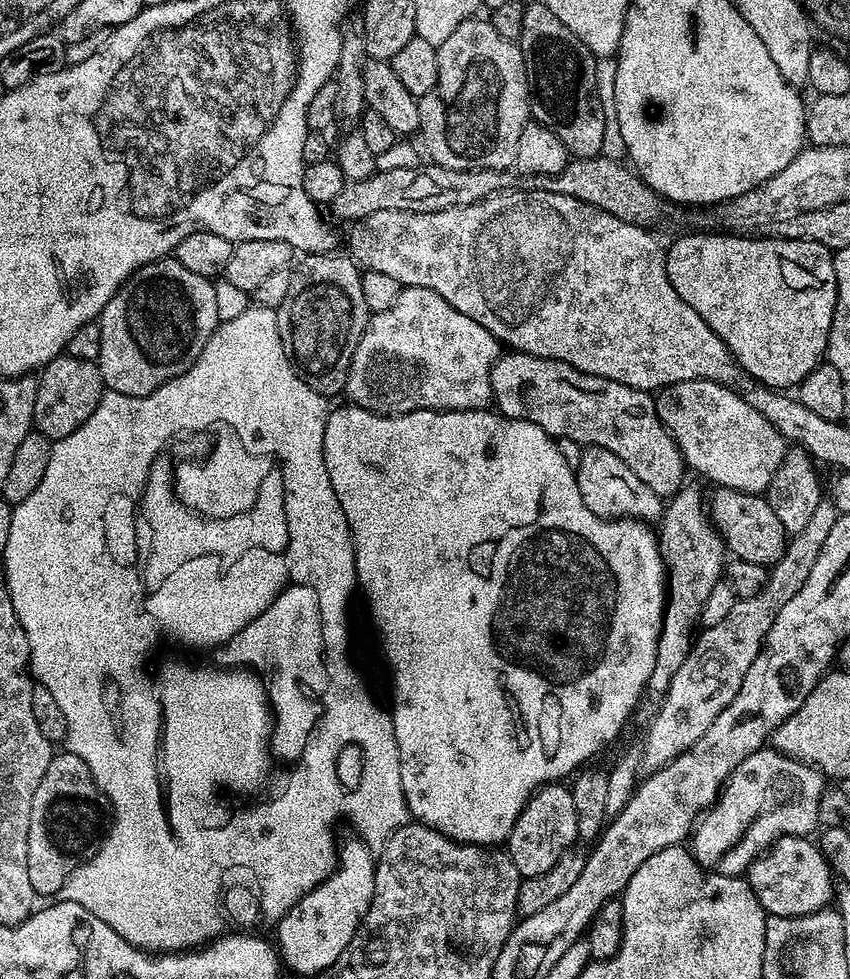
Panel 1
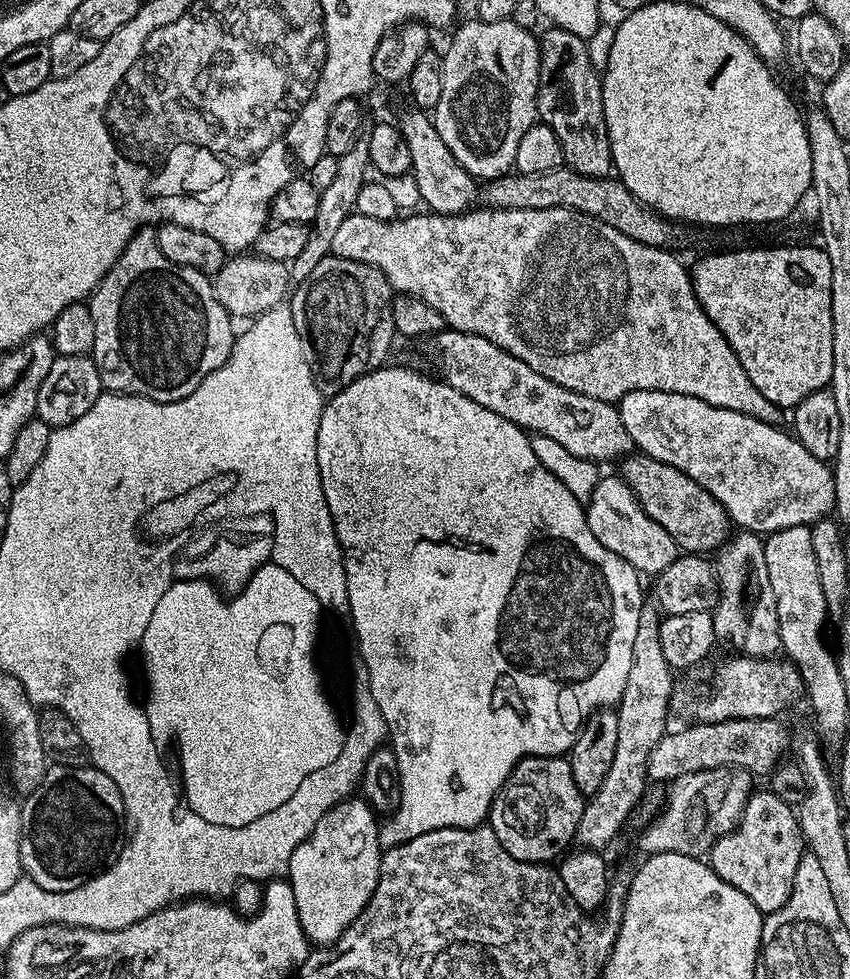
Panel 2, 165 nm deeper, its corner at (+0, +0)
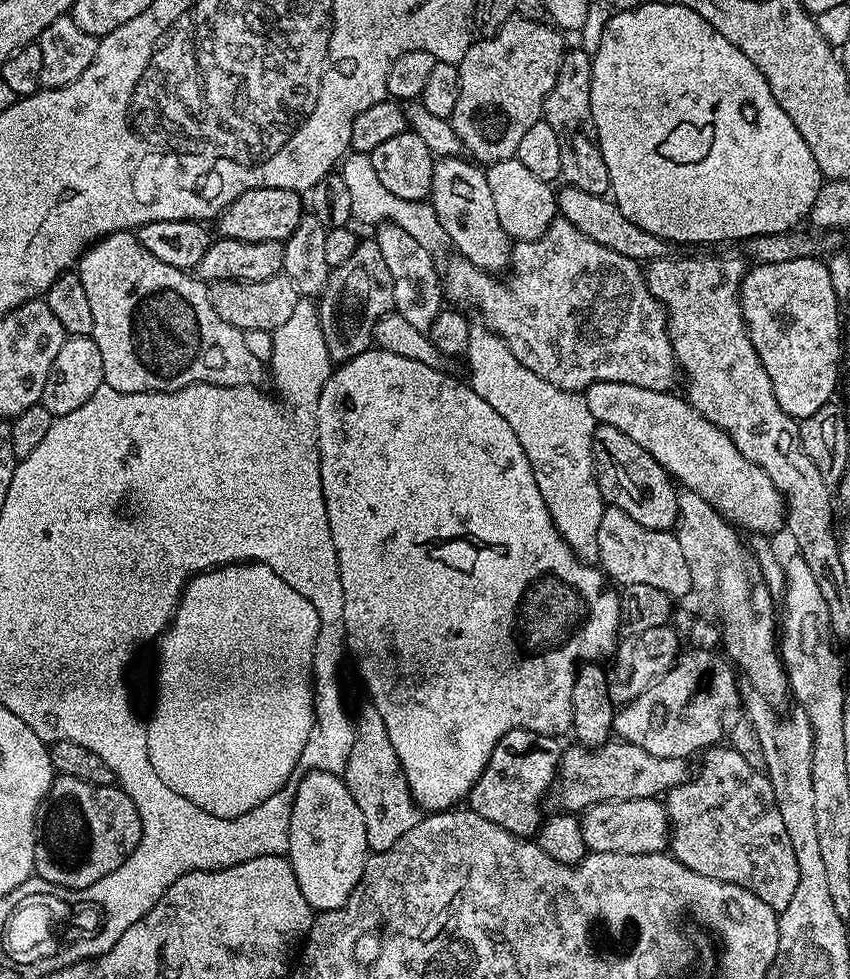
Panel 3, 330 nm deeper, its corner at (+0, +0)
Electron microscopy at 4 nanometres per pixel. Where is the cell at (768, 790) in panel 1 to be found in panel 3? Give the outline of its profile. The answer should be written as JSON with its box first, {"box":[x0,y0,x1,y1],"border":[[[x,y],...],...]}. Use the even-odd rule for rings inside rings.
{"box":[582,799,670,854],"border":[[[659,799],[606,800],[583,813],[582,836],[593,852],[610,854],[654,854],[664,852],[670,844],[668,809]]]}

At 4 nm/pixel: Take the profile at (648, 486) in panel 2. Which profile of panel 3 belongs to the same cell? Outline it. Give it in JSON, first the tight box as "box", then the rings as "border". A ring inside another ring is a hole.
{"box":[594,423,680,532],"border":[[[597,423],[594,437],[594,459],[596,461],[596,480],[600,483],[600,493],[604,495],[605,501],[609,505],[618,507],[626,514],[630,514],[630,518],[634,518],[634,522],[638,522],[650,530],[667,532],[675,529],[676,515],[680,513],[677,485],[666,469],[646,449],[643,449],[633,439],[628,438],[622,430],[616,429],[614,425]]]}

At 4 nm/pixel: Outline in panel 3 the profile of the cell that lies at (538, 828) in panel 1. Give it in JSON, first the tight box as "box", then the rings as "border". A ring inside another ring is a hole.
{"box":[466,728,561,838],"border":[[[515,728],[506,734],[494,746],[490,758],[484,767],[484,773],[478,778],[478,782],[470,789],[466,797],[467,807],[473,812],[482,814],[486,822],[494,822],[494,826],[502,826],[511,836],[532,838],[540,831],[542,815],[540,816],[540,803],[544,795],[549,795],[554,781],[560,771],[561,741],[555,736],[543,736],[537,732],[531,732],[525,728]]]}

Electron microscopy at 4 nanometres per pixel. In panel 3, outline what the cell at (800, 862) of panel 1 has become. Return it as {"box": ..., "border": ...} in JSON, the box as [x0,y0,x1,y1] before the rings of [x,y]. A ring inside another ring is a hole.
{"box":[666,746,798,914],"border":[[[713,746],[703,753],[702,759],[704,765],[697,776],[695,773],[666,793],[671,855],[682,862],[682,866],[706,878],[745,888],[750,894],[762,898],[762,902],[777,914],[786,910],[790,898],[794,898],[794,890],[798,890],[798,861],[794,859],[794,846],[790,846],[790,834],[786,834],[782,814],[778,814],[774,790],[767,775],[750,766],[750,762],[730,746]]]}

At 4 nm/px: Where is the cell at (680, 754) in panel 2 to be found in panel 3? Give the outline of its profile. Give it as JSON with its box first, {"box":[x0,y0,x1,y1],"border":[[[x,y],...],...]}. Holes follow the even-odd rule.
{"box":[554,742,690,814],"border":[[[577,742],[572,746],[561,751],[560,771],[554,781],[554,796],[556,792],[564,807],[561,809],[568,814],[579,813],[606,800],[660,798],[668,789],[683,784],[690,776],[687,759],[658,758],[654,754],[646,754],[642,746],[623,742],[609,742],[599,748],[585,748]]]}

